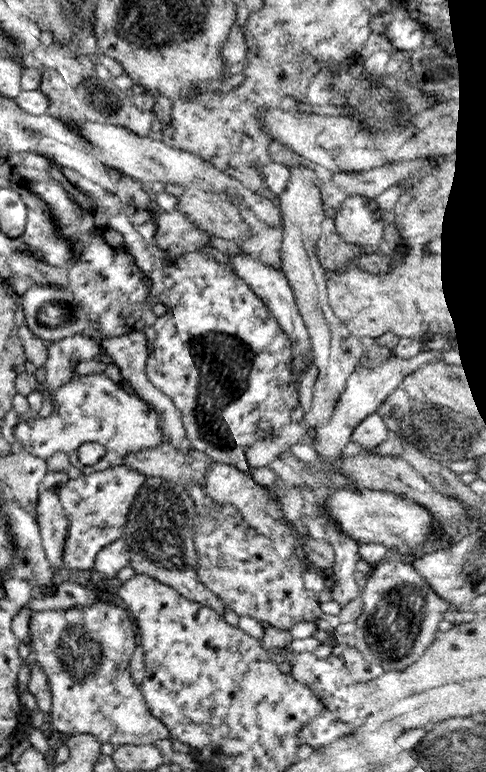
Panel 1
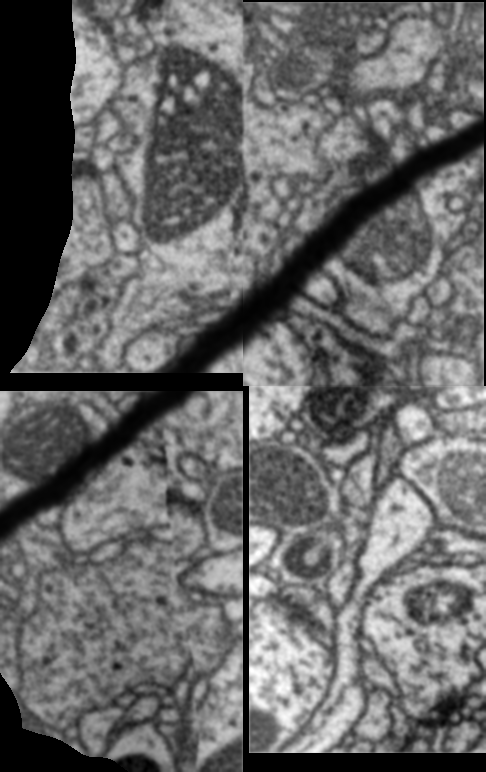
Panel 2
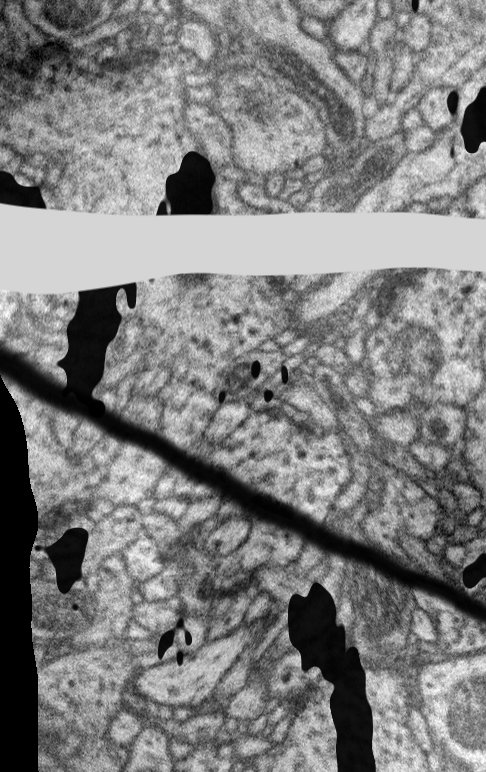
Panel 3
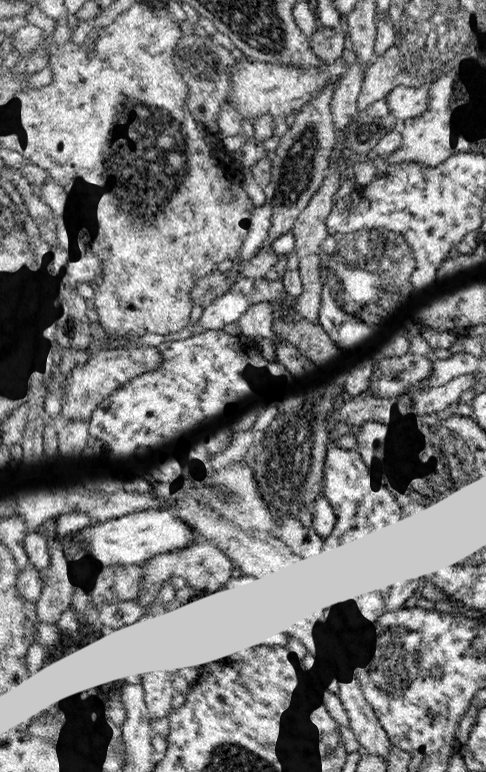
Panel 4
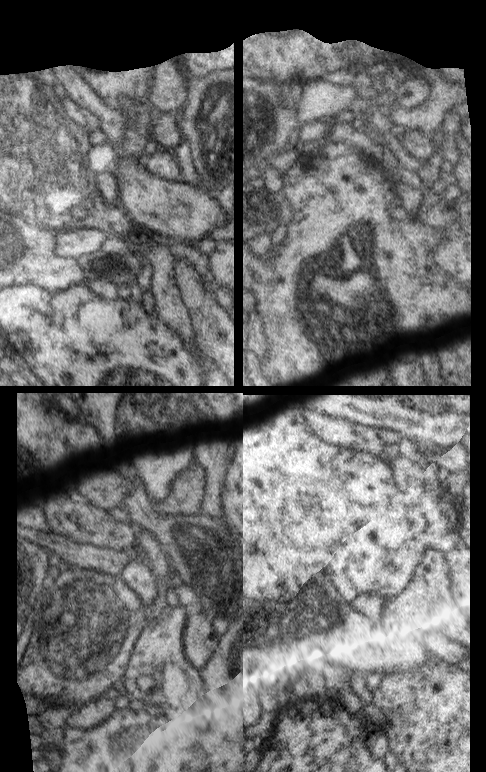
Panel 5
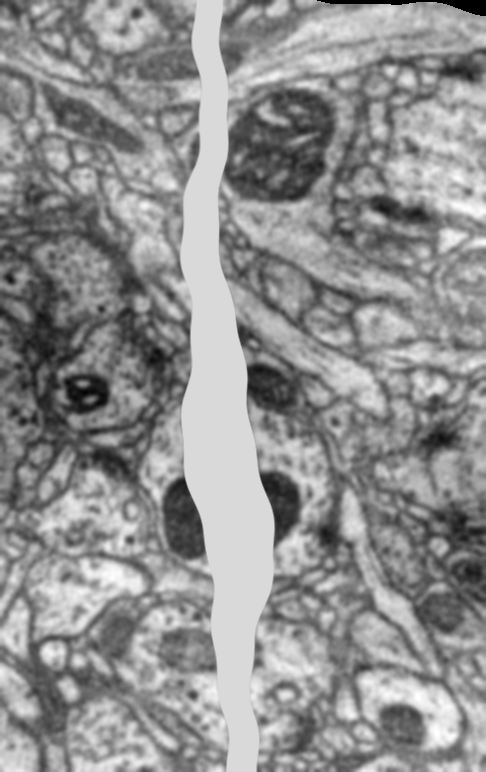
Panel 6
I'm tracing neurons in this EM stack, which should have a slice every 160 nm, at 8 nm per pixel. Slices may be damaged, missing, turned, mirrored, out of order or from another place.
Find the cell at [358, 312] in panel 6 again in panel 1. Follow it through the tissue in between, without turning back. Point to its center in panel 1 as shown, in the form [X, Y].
[336, 354]

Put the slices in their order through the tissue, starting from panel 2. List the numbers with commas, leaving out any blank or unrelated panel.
2, 5, 4, 3, 1, 6

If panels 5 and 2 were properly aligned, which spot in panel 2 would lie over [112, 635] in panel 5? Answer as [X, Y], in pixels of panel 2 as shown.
[450, 494]

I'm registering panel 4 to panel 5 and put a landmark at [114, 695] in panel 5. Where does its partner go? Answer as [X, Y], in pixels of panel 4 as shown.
[429, 589]

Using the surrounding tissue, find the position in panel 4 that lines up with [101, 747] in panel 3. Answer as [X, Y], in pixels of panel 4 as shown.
[0, 625]

